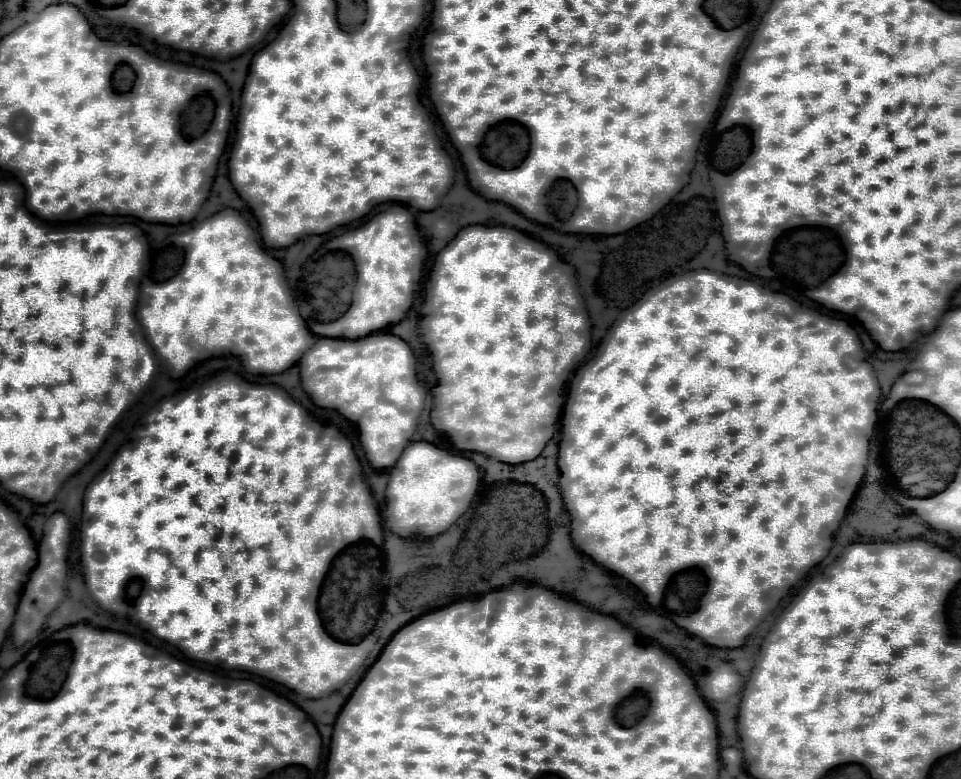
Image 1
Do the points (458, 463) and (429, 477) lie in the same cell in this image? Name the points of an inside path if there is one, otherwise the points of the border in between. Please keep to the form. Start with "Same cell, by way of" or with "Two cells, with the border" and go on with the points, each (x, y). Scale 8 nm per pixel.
Same cell, by way of (442, 467)

